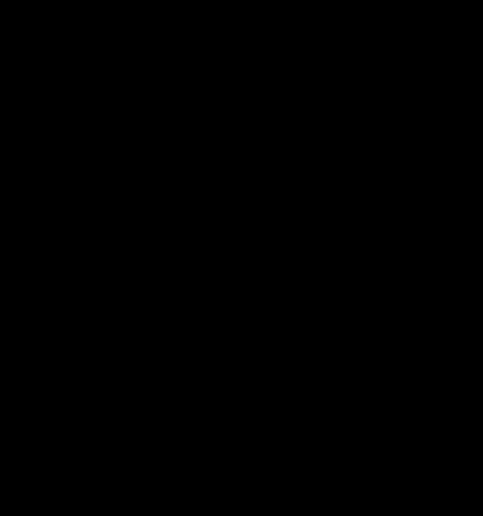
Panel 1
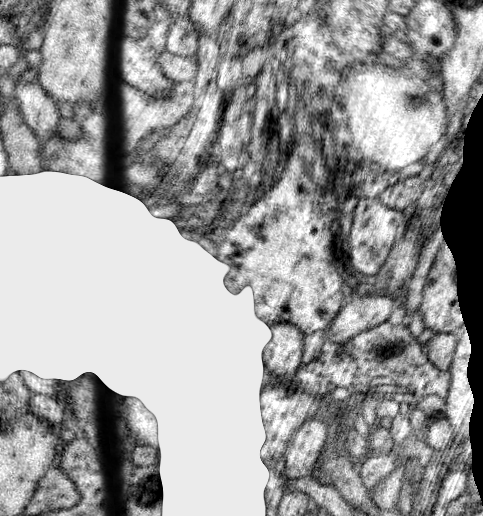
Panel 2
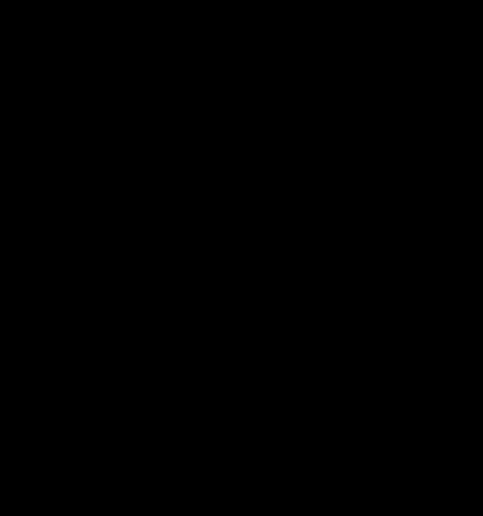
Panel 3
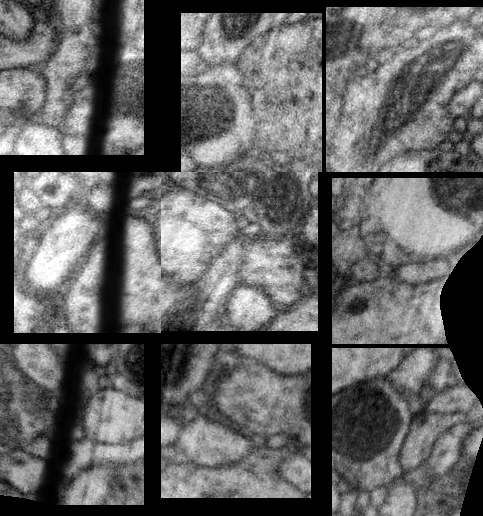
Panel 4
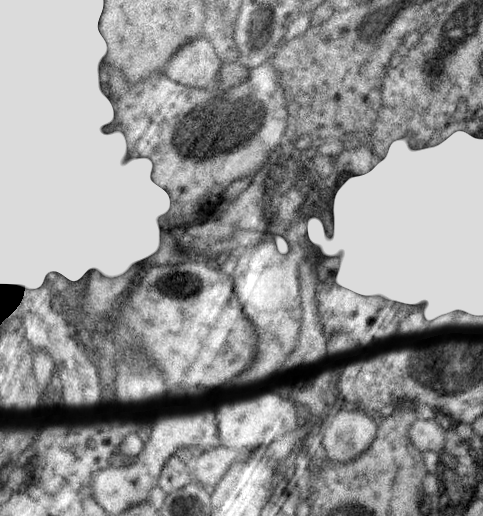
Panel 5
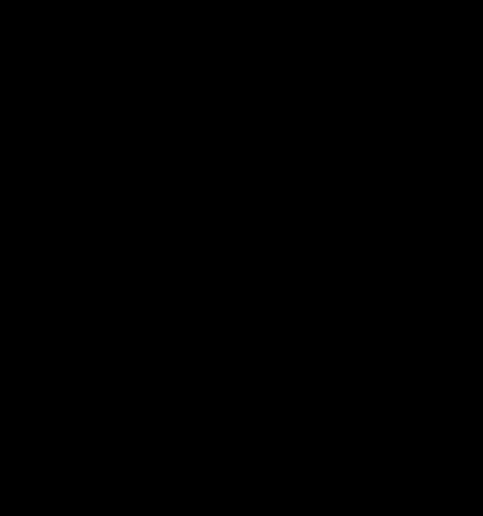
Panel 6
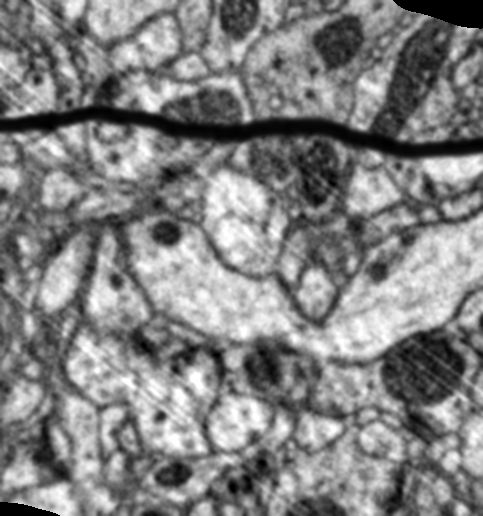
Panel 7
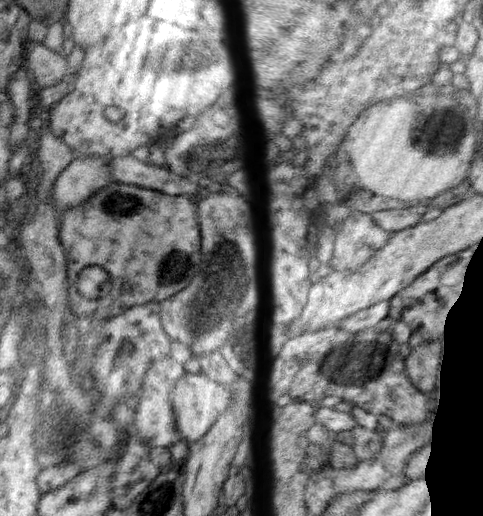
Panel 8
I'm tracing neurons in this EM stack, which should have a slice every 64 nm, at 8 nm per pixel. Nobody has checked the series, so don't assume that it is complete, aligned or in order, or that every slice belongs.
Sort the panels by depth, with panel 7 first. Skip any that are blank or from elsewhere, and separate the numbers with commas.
7, 4, 5, 8, 2

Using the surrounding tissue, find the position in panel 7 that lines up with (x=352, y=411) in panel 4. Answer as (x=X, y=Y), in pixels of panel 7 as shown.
(x=411, y=363)

